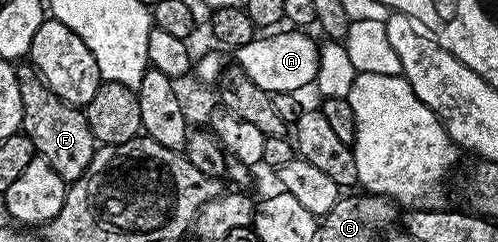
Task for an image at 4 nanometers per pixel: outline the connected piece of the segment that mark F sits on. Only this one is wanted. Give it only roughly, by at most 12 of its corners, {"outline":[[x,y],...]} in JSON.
{"outline":[[16,67],[20,126],[72,183],[98,146],[87,114]]}

